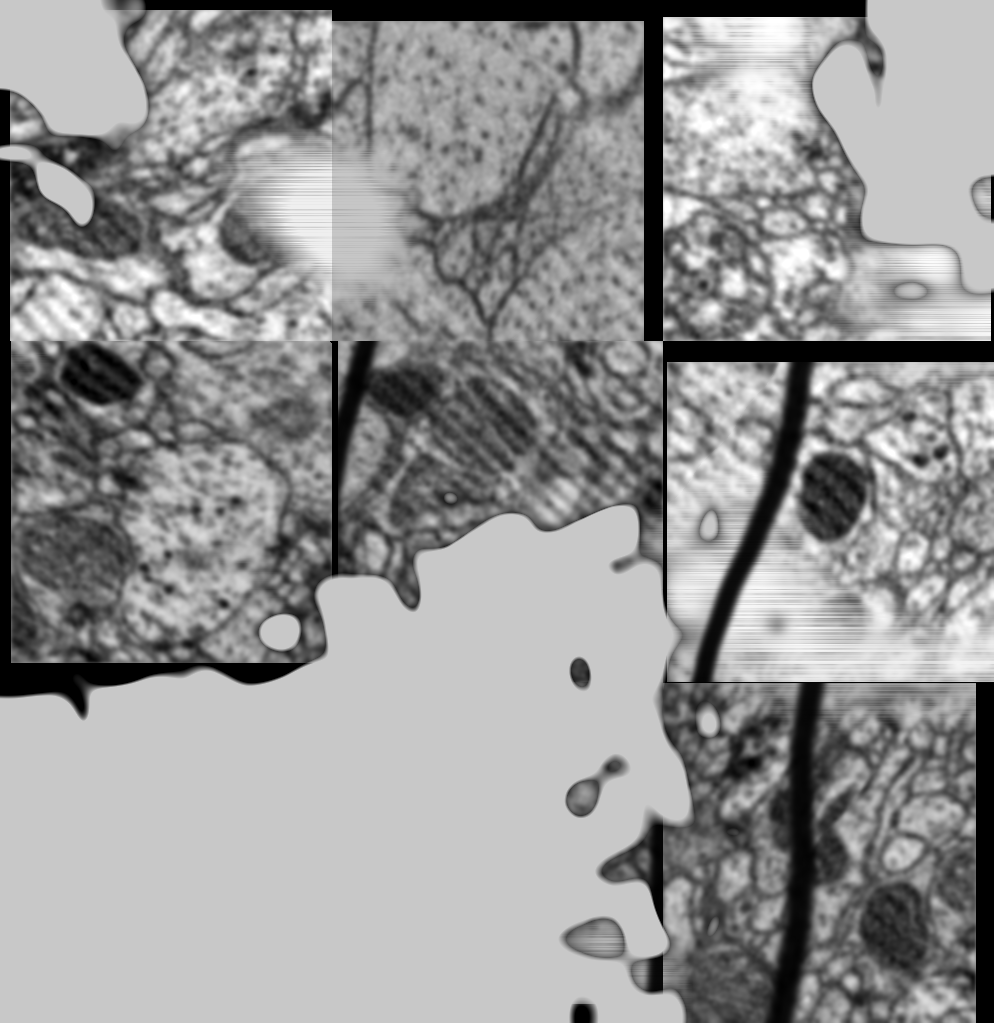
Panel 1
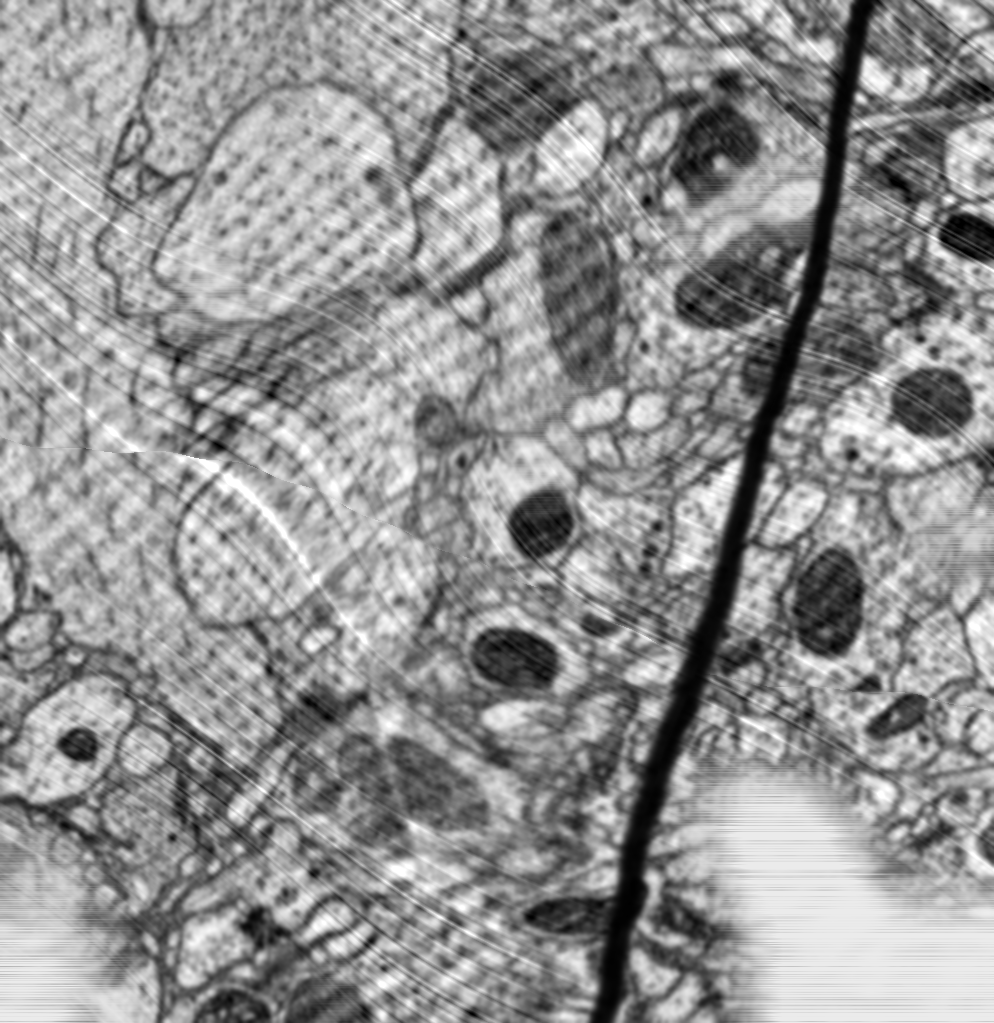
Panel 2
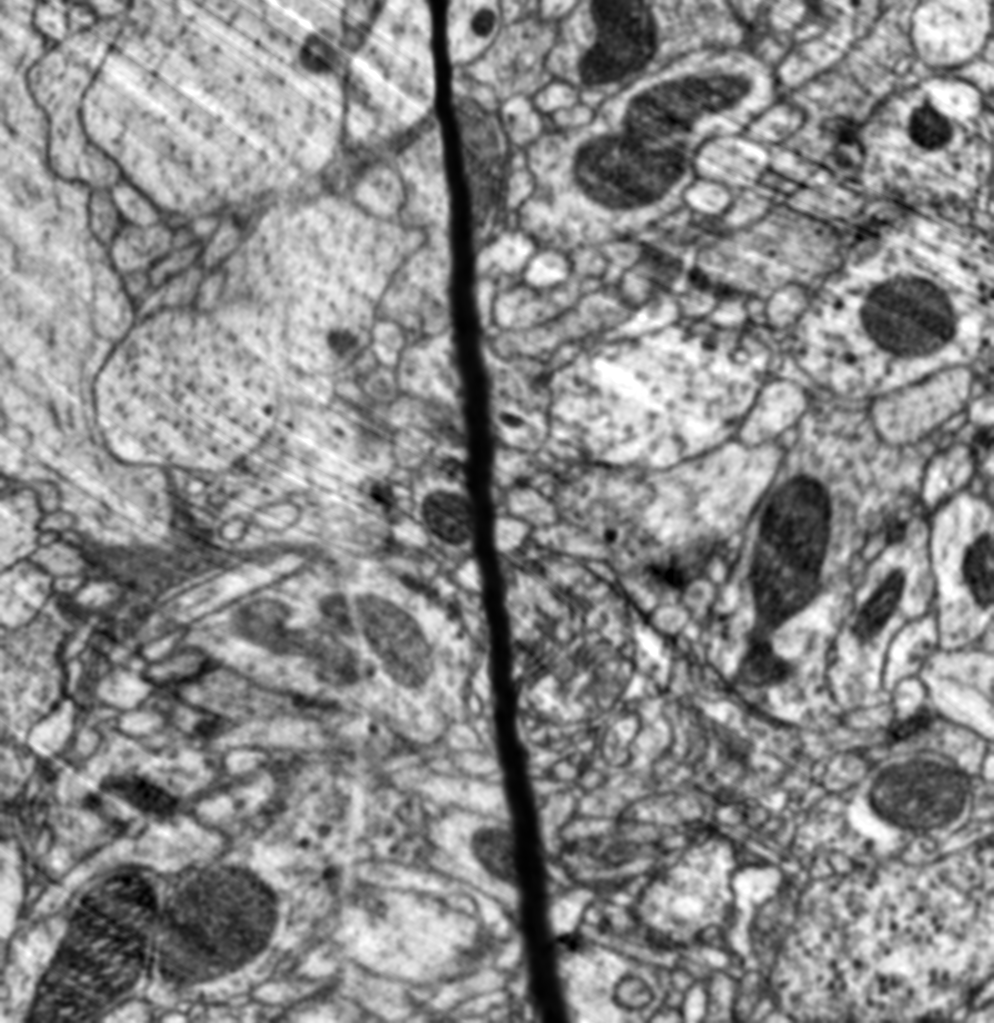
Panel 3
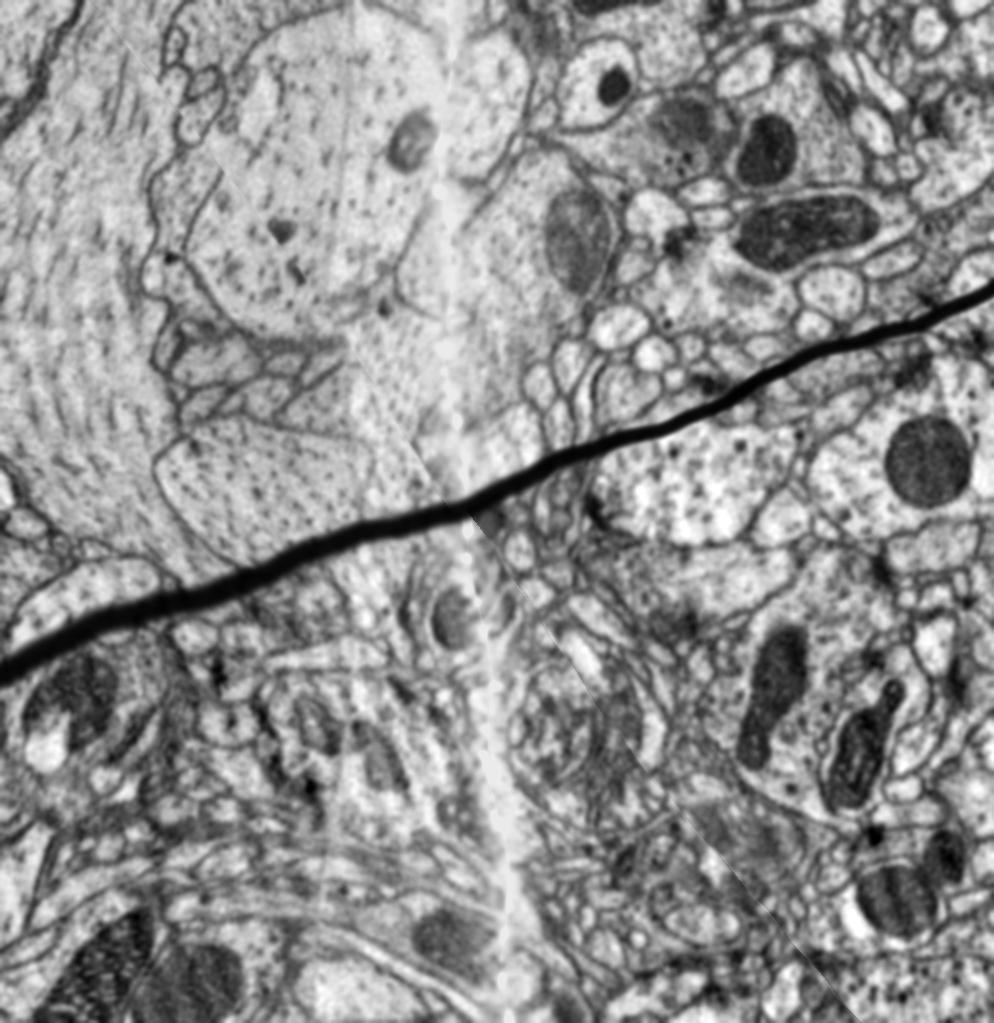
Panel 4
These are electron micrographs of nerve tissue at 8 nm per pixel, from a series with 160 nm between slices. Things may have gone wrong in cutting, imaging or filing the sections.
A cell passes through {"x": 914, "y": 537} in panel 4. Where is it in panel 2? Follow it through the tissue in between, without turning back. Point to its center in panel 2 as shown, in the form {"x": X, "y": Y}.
{"x": 935, "y": 502}

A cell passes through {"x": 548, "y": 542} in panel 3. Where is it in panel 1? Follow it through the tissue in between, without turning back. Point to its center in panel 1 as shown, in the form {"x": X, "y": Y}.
{"x": 964, "y": 586}

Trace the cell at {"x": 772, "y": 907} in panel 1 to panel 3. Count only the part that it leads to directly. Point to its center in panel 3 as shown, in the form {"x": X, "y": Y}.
{"x": 561, "y": 95}

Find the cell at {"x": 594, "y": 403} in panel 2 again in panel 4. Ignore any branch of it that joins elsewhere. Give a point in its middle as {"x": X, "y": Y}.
{"x": 622, "y": 325}

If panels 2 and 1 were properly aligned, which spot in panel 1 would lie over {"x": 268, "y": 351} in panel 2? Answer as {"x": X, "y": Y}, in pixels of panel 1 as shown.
{"x": 497, "y": 221}

